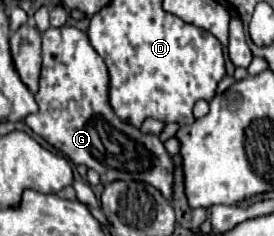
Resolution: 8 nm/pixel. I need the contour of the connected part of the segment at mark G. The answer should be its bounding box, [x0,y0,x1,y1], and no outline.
[24,27,172,199]

